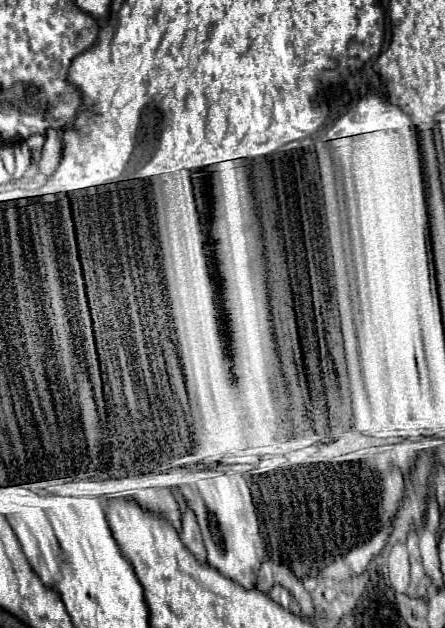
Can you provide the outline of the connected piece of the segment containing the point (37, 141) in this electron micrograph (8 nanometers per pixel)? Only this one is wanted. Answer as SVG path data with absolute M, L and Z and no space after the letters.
M31 136L31 138L27 138L27 146L29 146L29 150L31 150L31 160L33 160L33 162L39 162L43 144L45 144L45 138L43 138L43 136Z

